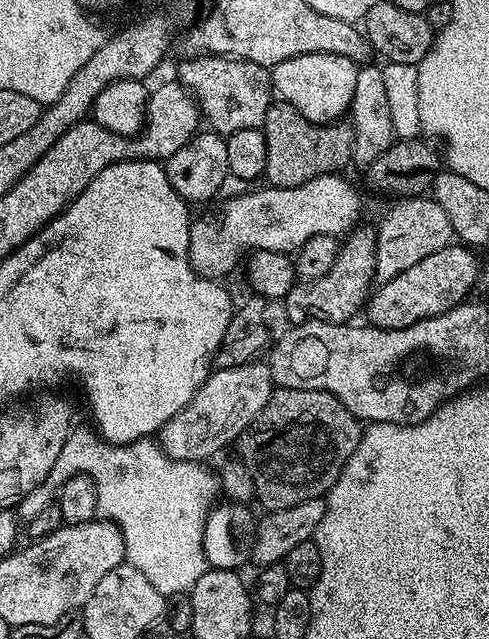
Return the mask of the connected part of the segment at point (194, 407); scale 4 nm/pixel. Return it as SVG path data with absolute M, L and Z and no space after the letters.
M253 362L233 368L216 368L205 378L204 384L196 391L194 398L190 398L190 402L160 429L158 443L164 449L164 454L172 460L207 461L207 456L222 451L227 444L235 445L239 441L241 434L250 426L250 422L258 418L262 406L266 406L273 391L272 372L267 363Z

